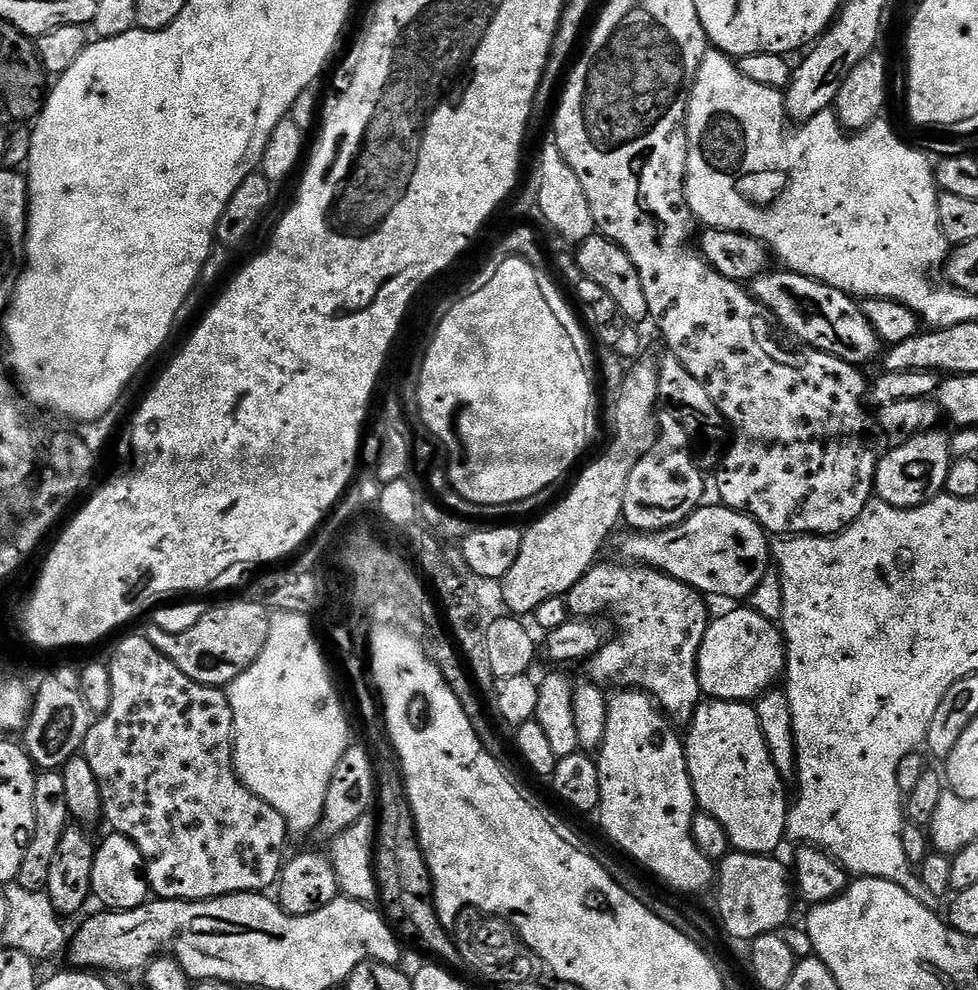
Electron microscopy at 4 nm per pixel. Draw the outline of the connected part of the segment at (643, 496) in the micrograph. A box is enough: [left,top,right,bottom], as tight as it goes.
[623,419,704,532]

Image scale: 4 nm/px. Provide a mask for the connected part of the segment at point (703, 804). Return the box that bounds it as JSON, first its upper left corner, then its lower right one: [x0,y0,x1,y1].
[683,699,790,856]

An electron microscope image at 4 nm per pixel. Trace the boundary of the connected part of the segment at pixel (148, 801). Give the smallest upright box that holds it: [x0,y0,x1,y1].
[82,635,290,900]

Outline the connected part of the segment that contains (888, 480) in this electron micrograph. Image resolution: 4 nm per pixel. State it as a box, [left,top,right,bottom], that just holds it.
[875,430,950,508]

